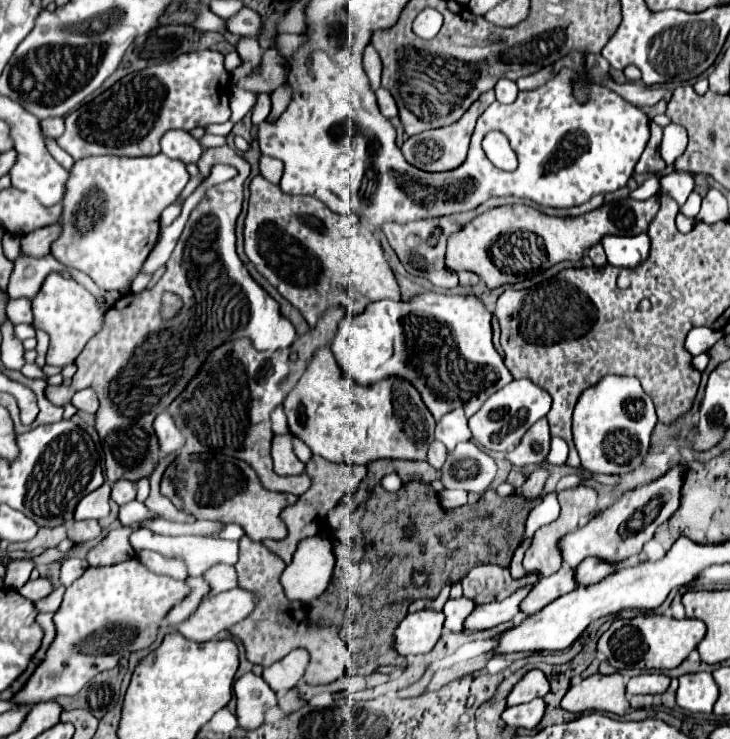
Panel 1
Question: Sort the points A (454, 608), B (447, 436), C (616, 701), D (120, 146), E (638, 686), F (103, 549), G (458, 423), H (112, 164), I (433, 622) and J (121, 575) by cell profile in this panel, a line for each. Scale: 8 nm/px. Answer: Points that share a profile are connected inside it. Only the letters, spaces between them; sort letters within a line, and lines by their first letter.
A
B G
C
D
E
F
H
I
J

